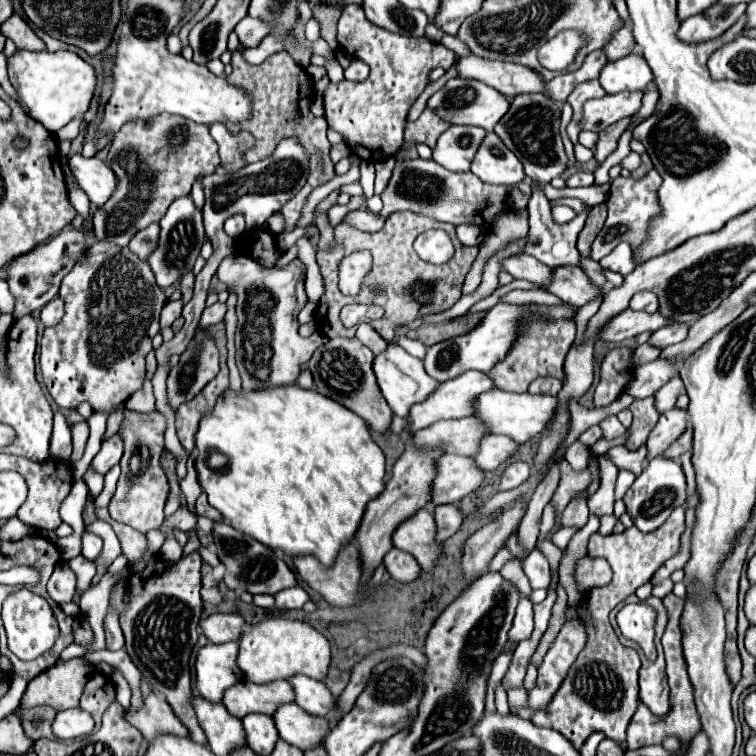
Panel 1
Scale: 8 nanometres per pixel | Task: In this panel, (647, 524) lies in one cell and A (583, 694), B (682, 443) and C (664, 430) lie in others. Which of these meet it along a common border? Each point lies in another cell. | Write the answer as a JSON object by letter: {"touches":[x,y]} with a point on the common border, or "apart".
{"A":{"touches":[657,527]},"B":{"touches":[670,458]},"C":{"touches":[654,457]}}

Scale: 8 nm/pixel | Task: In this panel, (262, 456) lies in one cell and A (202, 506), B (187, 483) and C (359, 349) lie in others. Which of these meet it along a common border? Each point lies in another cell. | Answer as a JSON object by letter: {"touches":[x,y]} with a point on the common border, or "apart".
{"A":{"touches":[213,505]},"B":{"touches":[196,470]},"C":{"touches":[343,405]}}

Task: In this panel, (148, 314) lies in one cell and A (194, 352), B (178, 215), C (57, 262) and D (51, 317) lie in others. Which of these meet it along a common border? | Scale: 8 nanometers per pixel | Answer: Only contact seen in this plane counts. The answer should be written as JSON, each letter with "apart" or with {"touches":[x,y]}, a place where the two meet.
{"A":"apart","B":{"touches":[154,275]},"C":{"touches":[70,271]},"D":{"touches":[63,313]}}

